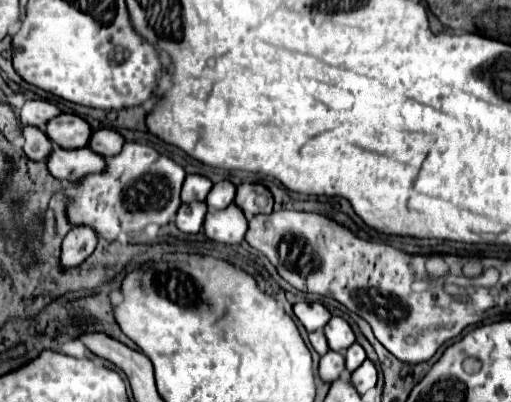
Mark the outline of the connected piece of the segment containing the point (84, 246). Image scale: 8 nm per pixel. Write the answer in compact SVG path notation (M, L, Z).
M70 229L62 243L62 255L60 255L60 265L66 269L72 269L86 261L90 253L96 247L96 237L90 233L90 229Z

